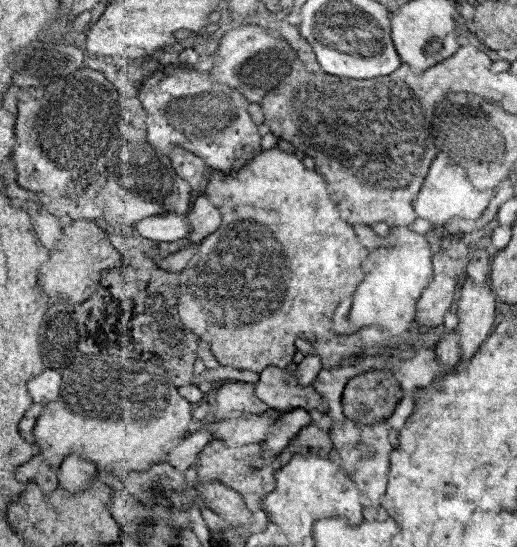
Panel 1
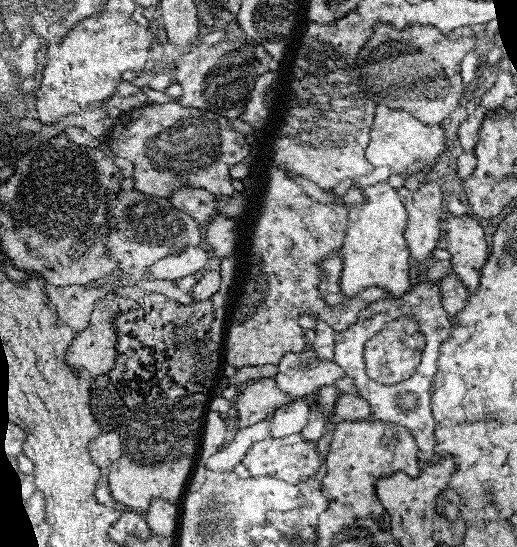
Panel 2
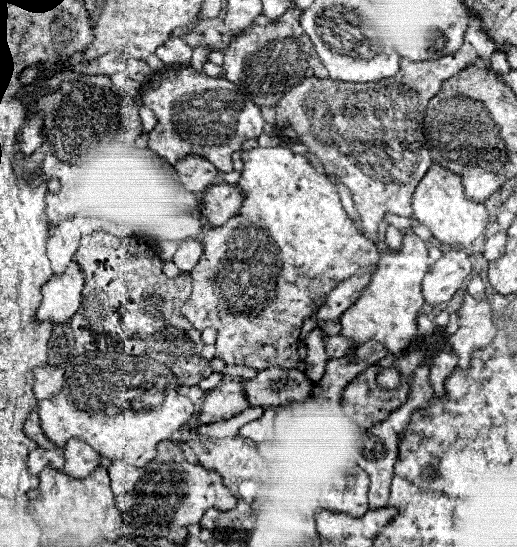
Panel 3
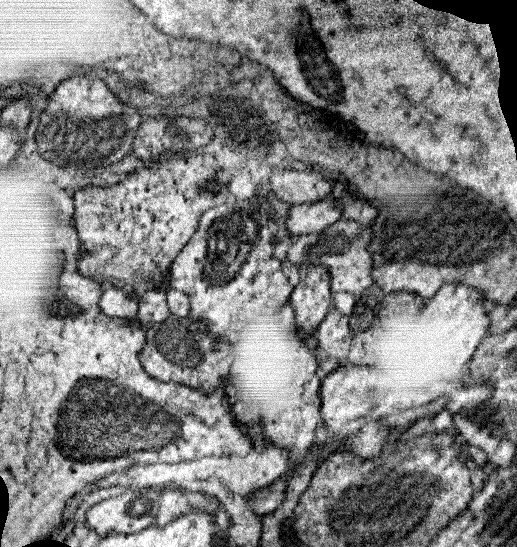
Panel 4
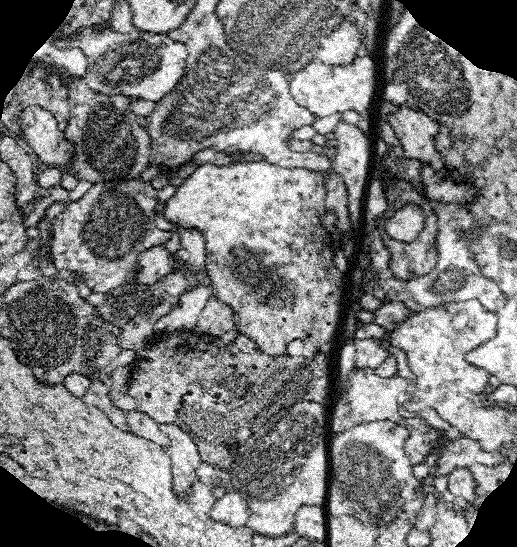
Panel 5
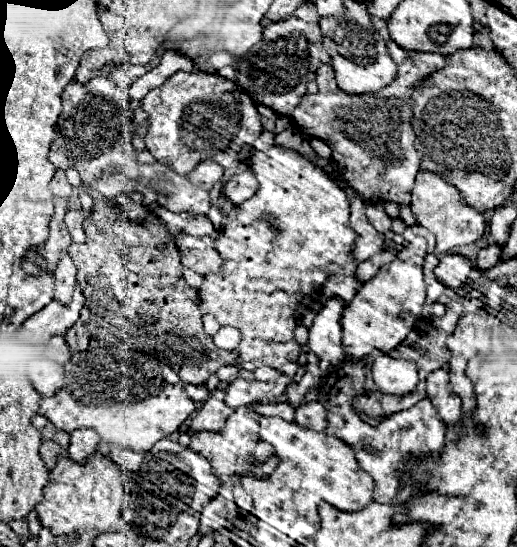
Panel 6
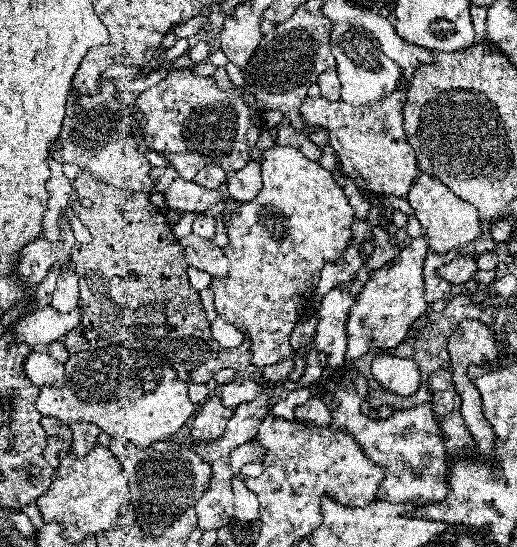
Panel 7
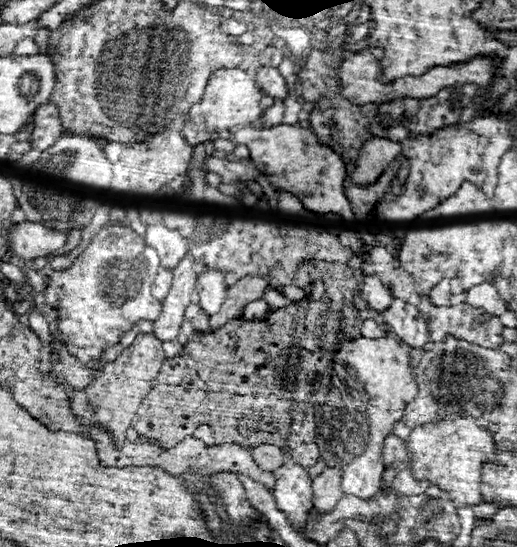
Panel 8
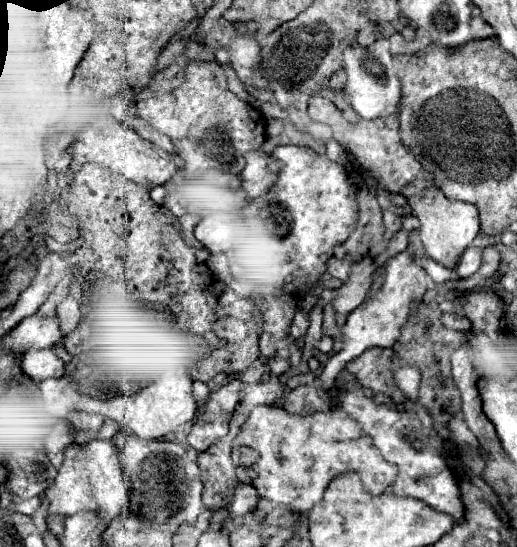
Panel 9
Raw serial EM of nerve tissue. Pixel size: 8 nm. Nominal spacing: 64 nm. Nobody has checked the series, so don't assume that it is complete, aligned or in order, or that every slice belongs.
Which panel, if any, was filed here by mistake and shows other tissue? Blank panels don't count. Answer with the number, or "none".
4

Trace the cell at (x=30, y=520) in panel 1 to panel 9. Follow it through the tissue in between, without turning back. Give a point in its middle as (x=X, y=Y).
(x=92, y=479)

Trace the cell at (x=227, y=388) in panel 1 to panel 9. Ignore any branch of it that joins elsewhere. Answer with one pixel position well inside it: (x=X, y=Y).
(x=201, y=437)

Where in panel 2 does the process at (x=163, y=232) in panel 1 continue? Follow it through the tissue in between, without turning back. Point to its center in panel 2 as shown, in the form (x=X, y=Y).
(x=190, y=260)

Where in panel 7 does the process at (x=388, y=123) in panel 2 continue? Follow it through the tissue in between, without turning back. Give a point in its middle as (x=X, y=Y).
(x=451, y=223)

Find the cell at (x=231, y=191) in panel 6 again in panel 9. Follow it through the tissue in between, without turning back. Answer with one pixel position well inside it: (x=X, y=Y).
(x=261, y=170)

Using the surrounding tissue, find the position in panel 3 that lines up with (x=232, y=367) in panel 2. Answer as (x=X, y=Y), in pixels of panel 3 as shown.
(x=216, y=361)

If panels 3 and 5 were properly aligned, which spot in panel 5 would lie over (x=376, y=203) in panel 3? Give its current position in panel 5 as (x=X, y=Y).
(x=284, y=139)

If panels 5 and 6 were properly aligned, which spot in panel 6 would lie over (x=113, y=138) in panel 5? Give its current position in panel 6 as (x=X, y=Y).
(x=280, y=68)

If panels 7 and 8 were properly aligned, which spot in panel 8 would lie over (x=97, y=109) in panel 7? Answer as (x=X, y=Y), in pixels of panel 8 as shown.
(x=78, y=402)

